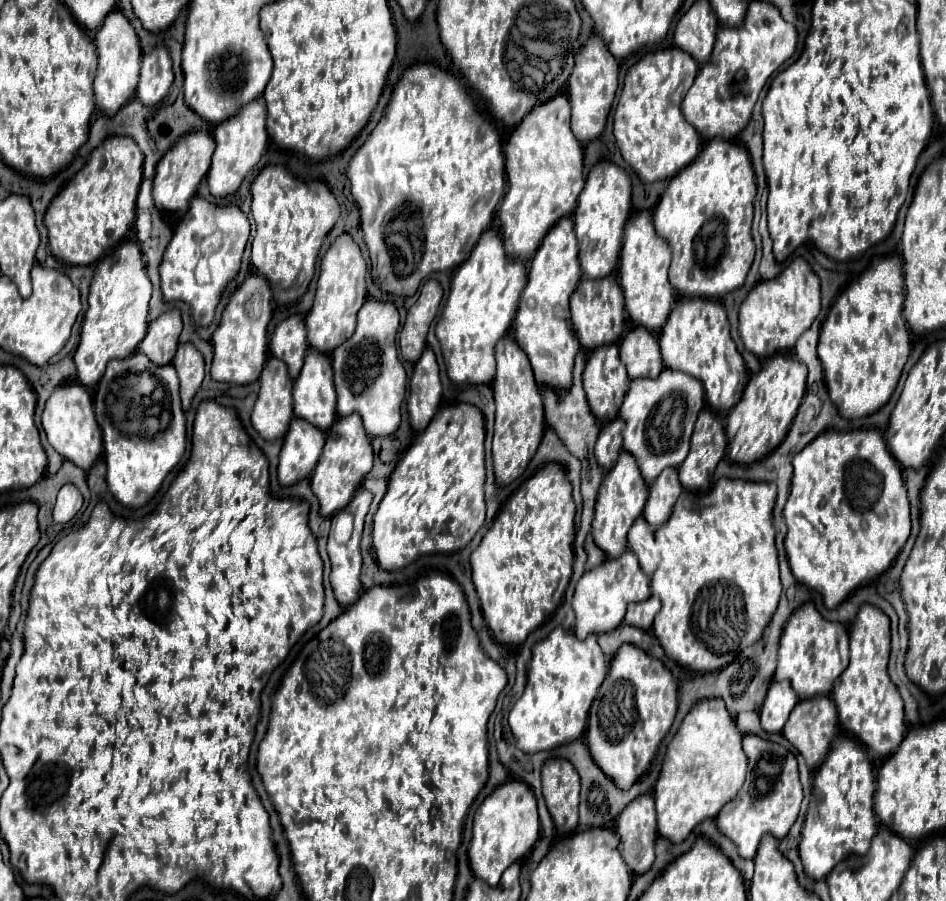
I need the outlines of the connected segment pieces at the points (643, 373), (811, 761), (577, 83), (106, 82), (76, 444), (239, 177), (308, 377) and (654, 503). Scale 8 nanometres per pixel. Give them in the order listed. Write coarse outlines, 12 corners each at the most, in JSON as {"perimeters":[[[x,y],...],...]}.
{"perimeters":[[[633,328],[619,354],[629,378],[663,370],[657,338]],[[829,696],[799,700],[783,734],[807,766],[825,760],[837,734]],[[593,34],[567,82],[579,142],[603,132],[617,58]],[[121,10],[97,30],[99,110],[113,116],[135,96],[139,38]],[[55,388],[41,424],[65,460],[89,470],[103,450],[91,396]],[[265,104],[215,126],[207,184],[235,194],[267,146]],[[309,348],[293,382],[297,418],[327,432],[337,418],[331,360]],[[665,468],[649,486],[643,516],[657,530],[671,516],[681,484]]]}

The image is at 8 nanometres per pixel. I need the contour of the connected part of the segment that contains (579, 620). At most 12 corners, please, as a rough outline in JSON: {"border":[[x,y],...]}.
{"border":[[633,552],[583,574],[573,596],[575,636],[615,630],[649,598]]}

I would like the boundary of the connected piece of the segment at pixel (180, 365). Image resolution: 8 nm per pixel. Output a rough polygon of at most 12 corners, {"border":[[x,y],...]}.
{"border":[[179,344],[173,366],[187,410],[203,382],[203,356],[193,344]]}

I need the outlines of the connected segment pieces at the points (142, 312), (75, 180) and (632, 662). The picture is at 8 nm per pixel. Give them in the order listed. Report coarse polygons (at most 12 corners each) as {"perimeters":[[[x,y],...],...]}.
{"perimeters":[[[127,240],[97,262],[77,378],[95,386],[147,332],[151,282]],[[107,138],[49,204],[49,250],[93,264],[135,222],[143,152]],[[623,644],[589,710],[595,764],[629,788],[675,714],[677,682]]]}

